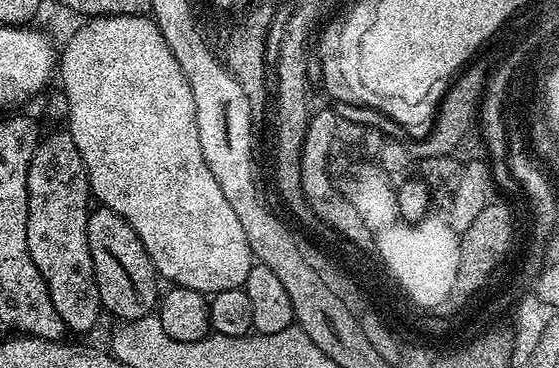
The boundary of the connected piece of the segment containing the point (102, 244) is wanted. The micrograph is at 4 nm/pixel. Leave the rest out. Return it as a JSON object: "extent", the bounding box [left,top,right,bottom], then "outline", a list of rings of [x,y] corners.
{"extent":[86,206,159,322],"outline":[[[104,206],[90,211],[86,232],[102,309],[118,316],[116,319],[121,322],[150,315],[159,304],[159,273],[153,267],[139,234],[135,234],[133,227],[122,216]]]}

